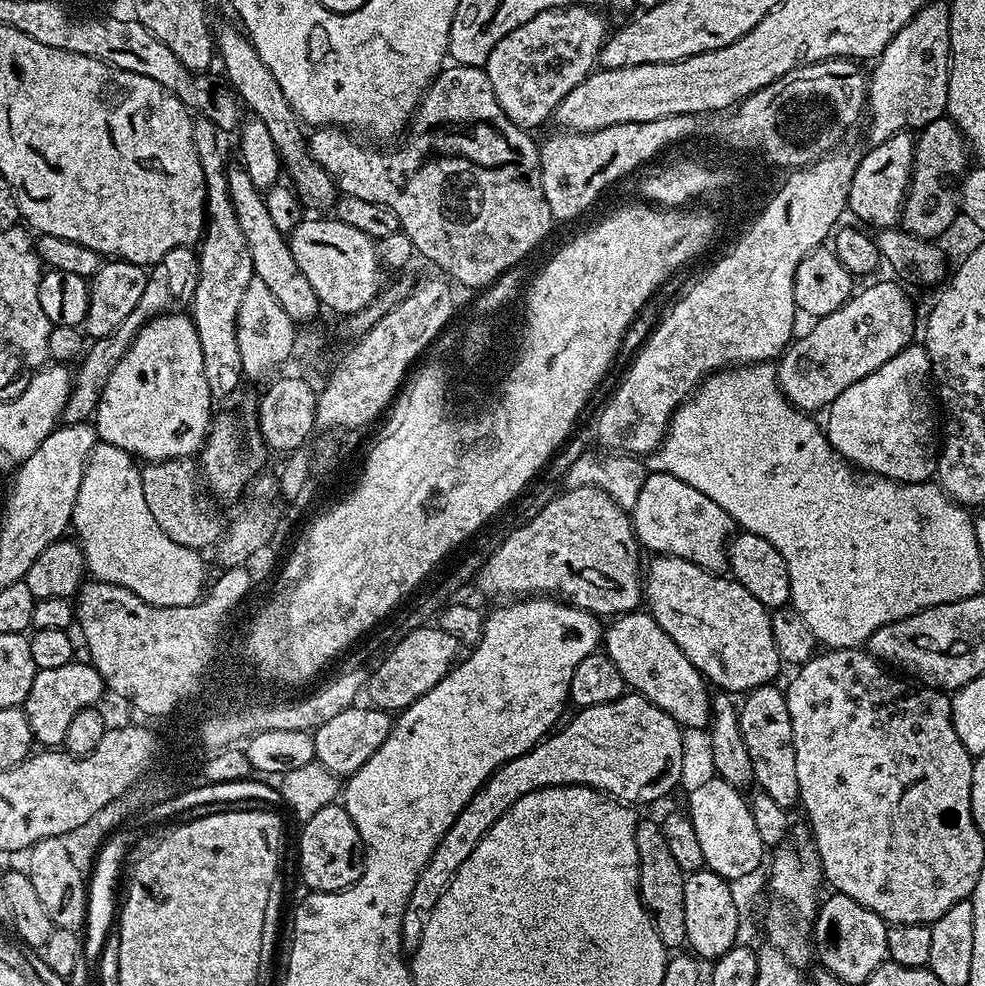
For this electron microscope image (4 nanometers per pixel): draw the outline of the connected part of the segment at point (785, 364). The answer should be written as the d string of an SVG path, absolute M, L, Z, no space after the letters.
M880 280L861 292L859 289L842 307L819 317L805 336L797 335L784 349L775 365L776 383L793 408L805 414L827 409L842 390L866 374L874 374L878 366L886 366L890 358L913 343L912 335L918 332L916 312L904 293L905 285L892 280Z

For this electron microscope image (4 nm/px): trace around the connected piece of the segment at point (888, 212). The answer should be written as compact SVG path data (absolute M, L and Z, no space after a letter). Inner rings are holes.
M899 132L886 142L873 144L860 157L850 182L848 195L849 213L853 212L861 225L872 230L893 227L901 219L904 195L908 193L908 183L912 177L912 155L916 145L912 132ZM872 227L872 228L871 228Z

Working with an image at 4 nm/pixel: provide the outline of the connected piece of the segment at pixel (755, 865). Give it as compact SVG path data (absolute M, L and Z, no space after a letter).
M711 779L702 781L689 794L686 814L692 820L694 834L698 834L705 865L722 879L732 881L759 869L766 860L766 847L762 838L758 838L758 829L754 827L754 814L748 808L745 793L724 780Z

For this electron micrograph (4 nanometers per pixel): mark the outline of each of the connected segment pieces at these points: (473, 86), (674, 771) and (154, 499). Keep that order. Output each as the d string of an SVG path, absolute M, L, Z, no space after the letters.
M455 62L441 68L420 99L406 135L399 141L401 144L392 153L380 148L363 148L340 126L320 126L313 132L316 133L307 137L308 150L330 174L337 189L345 196L378 202L394 210L400 231L408 235L417 253L441 268L449 281L457 280L464 288L483 290L494 283L504 271L526 261L554 227L542 190L537 141L532 141L525 129L506 118L506 110L498 106L494 86L490 86L484 68Z
M629 691L614 702L581 708L575 714L577 716L568 725L565 723L526 754L497 768L490 779L472 795L470 802L466 802L458 818L454 818L450 830L442 834L438 846L434 846L434 854L430 854L430 862L422 866L418 874L418 882L414 882L414 890L410 890L410 898L402 914L400 942L405 953L415 953L422 938L422 930L430 918L430 910L434 910L438 898L442 898L446 886L454 878L462 862L466 862L466 858L474 854L474 846L478 846L478 842L487 834L490 826L494 826L494 822L498 822L498 818L502 818L502 814L509 812L526 794L549 786L583 786L595 788L596 791L603 792L604 795L629 806L637 806L636 804L652 804L655 800L662 799L667 792L675 790L676 783L684 772L686 758L682 754L681 726L674 718L670 718L670 714L666 714L666 710L658 710L658 706L651 704L639 692Z
M179 456L173 460L153 460L145 463L140 469L142 478L142 494L146 498L146 507L150 509L150 514L154 514L154 522L162 526L164 533L174 542L178 542L187 548L197 550L211 549L219 541L226 531L226 520L220 517L220 512L216 508L208 505L209 497L200 496L202 492L202 476L198 471L198 464L191 456Z

